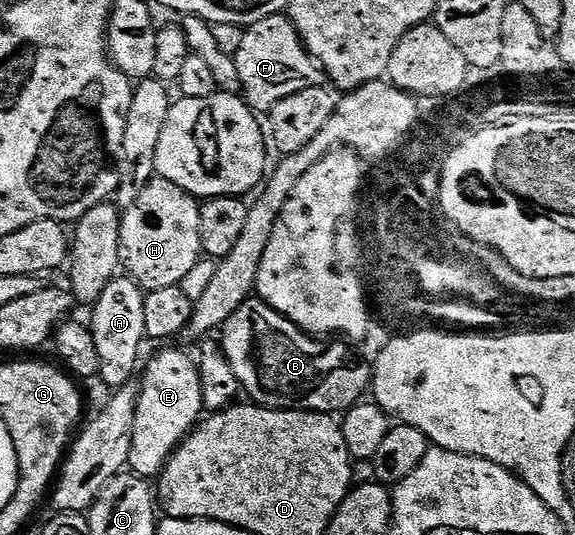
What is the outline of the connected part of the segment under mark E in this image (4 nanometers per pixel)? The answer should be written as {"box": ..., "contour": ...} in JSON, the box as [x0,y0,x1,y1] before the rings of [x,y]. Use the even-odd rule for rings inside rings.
{"box":[127,348,205,477],"contour":[[[176,348],[160,352],[148,364],[144,380],[139,381],[140,397],[136,403],[134,438],[130,446],[127,467],[137,476],[159,477],[168,465],[168,459],[189,436],[193,428],[201,423],[205,415],[202,398],[200,370],[195,359]],[[201,415],[201,416],[200,416]]]}

